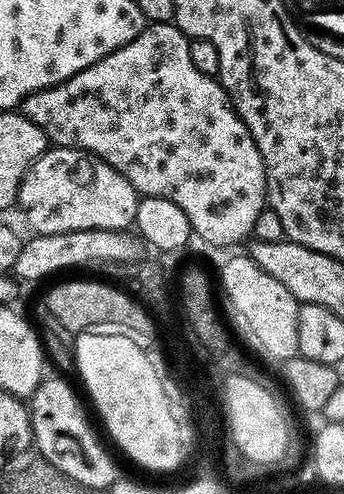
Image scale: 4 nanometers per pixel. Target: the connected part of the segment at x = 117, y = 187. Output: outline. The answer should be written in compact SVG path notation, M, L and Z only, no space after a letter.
M50 147L26 171L20 184L18 209L24 212L33 234L90 231L91 229L128 229L135 222L138 194L131 183L114 167L83 153L81 149Z

